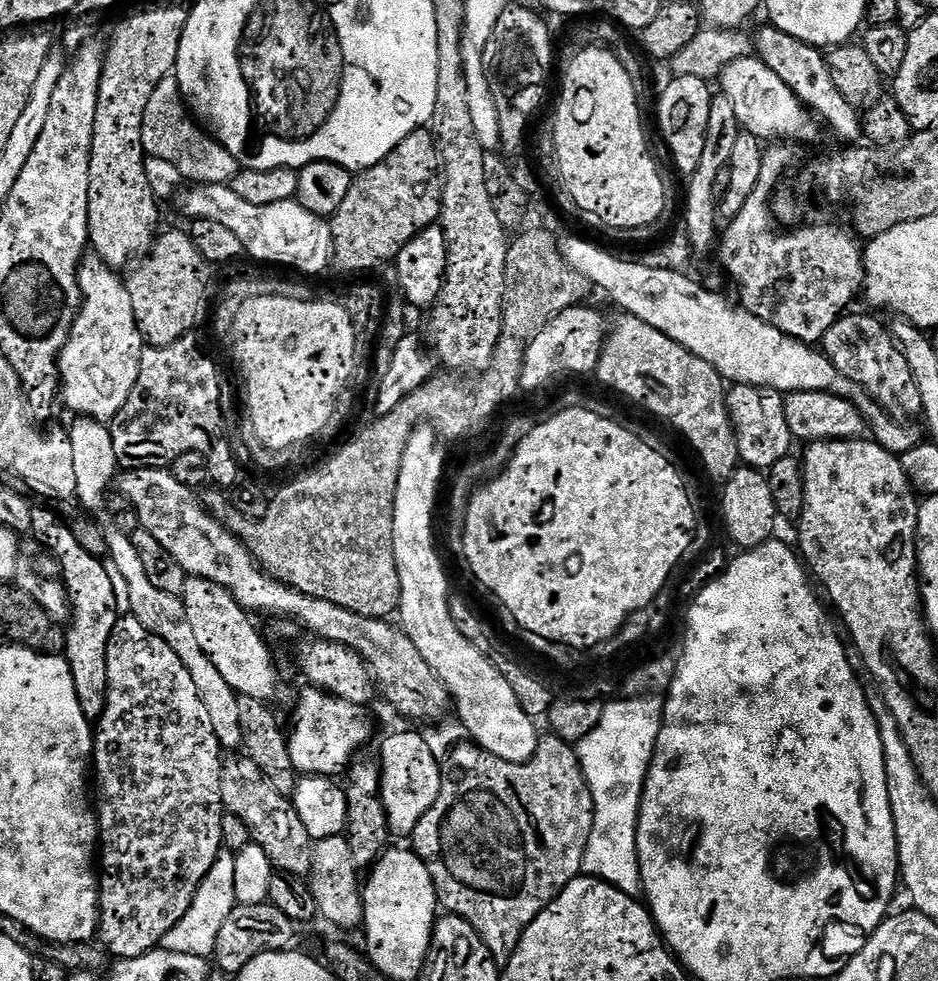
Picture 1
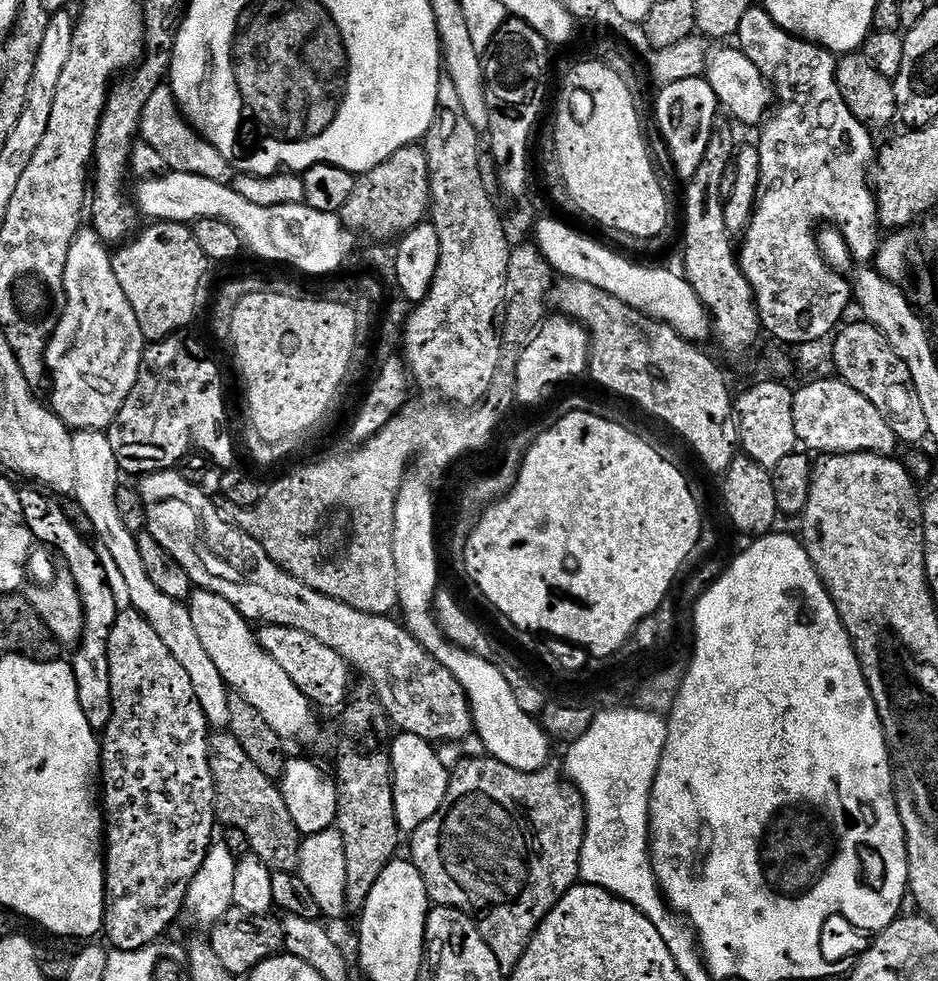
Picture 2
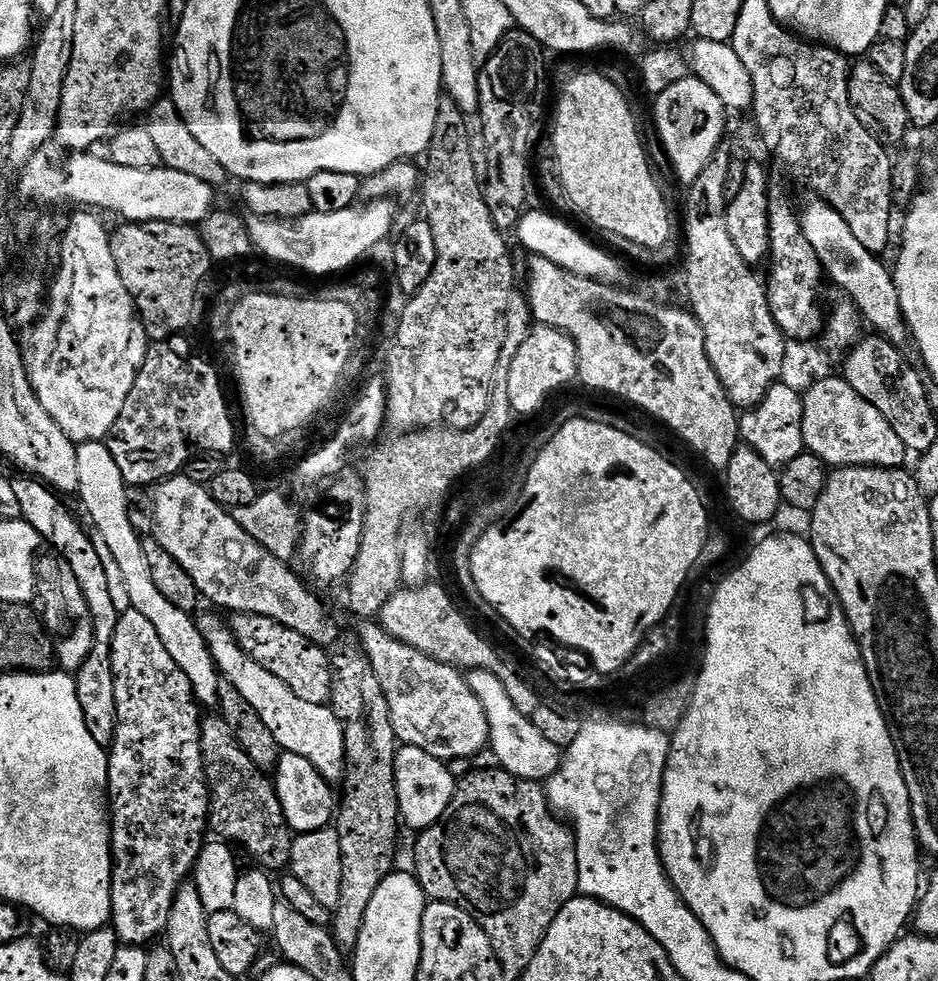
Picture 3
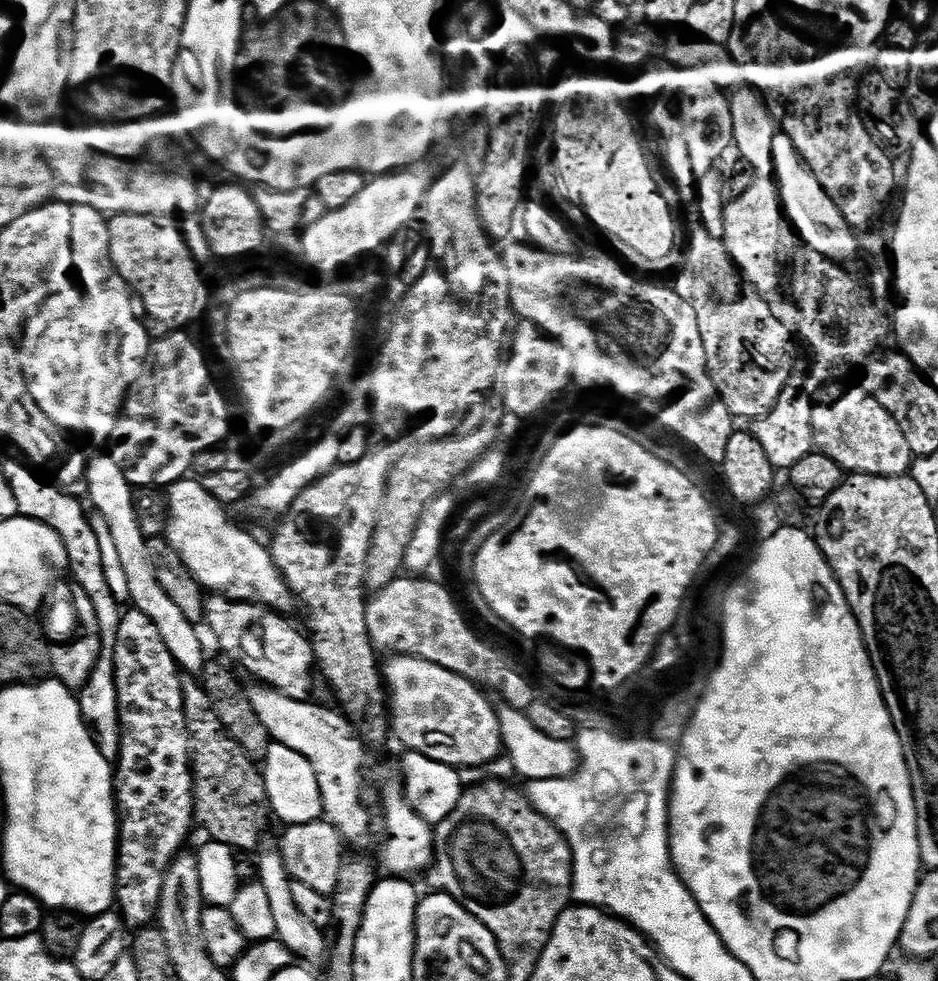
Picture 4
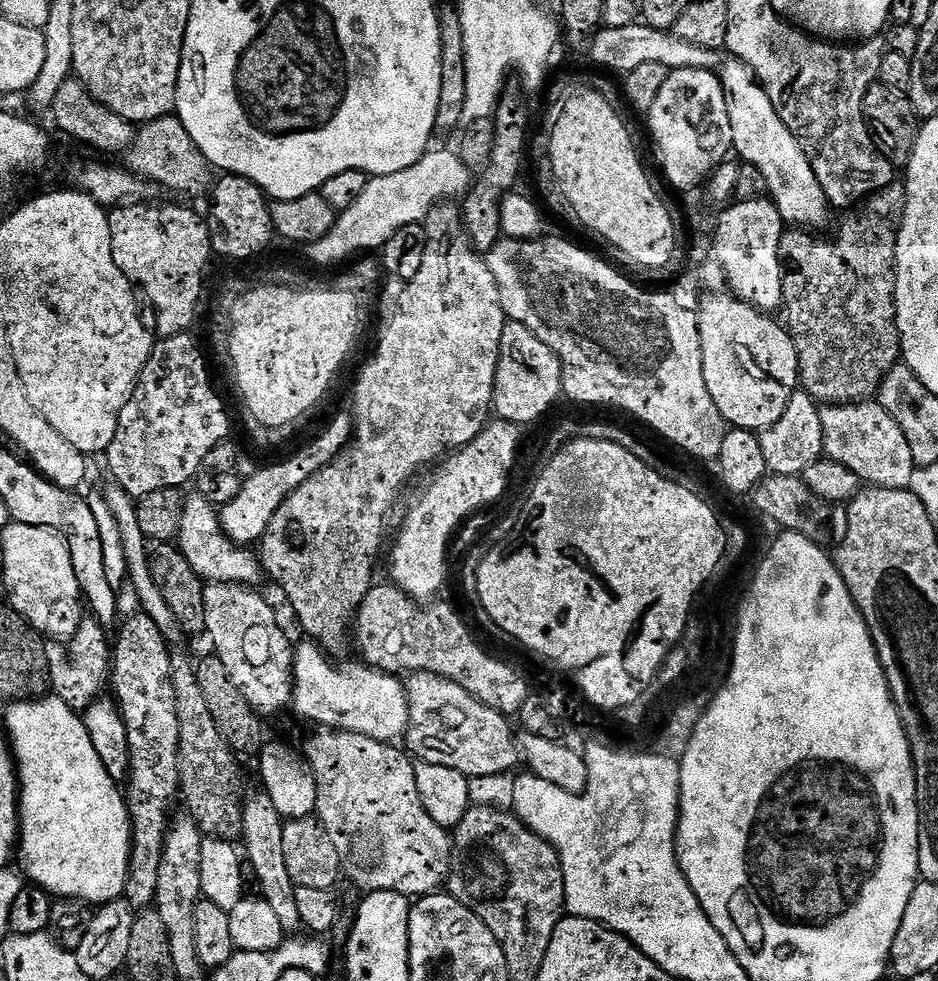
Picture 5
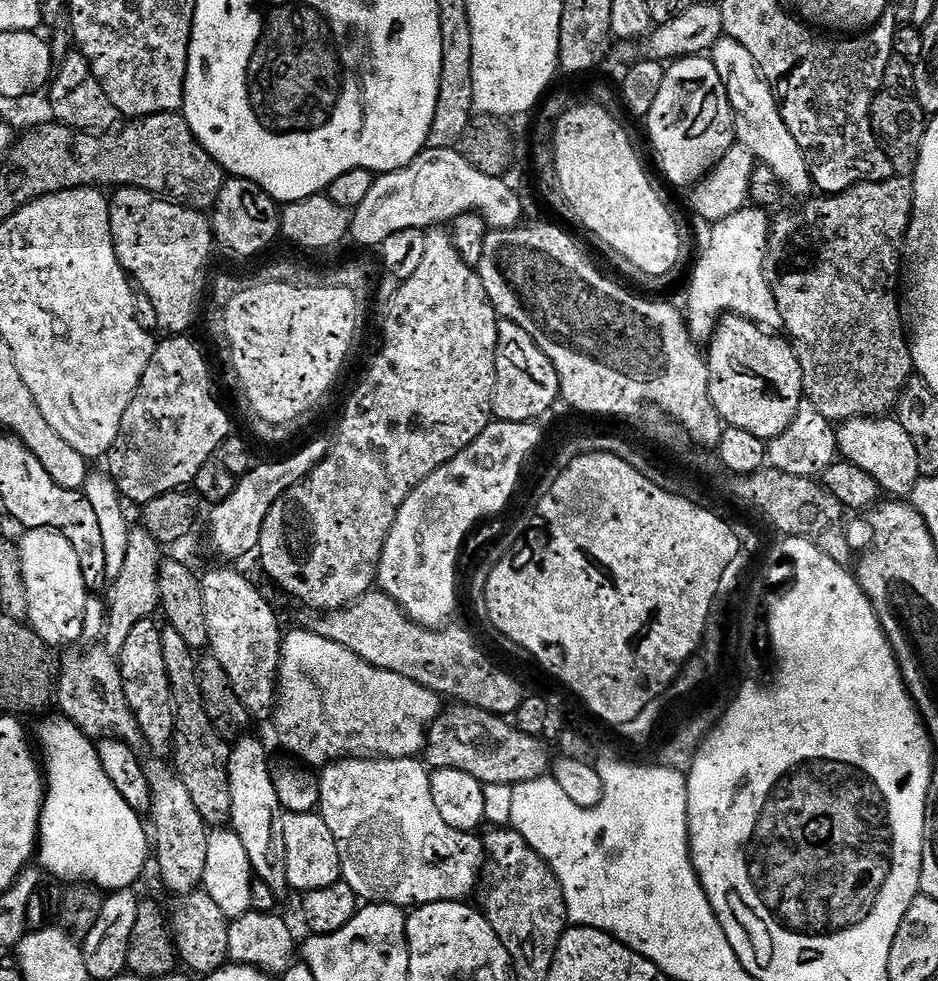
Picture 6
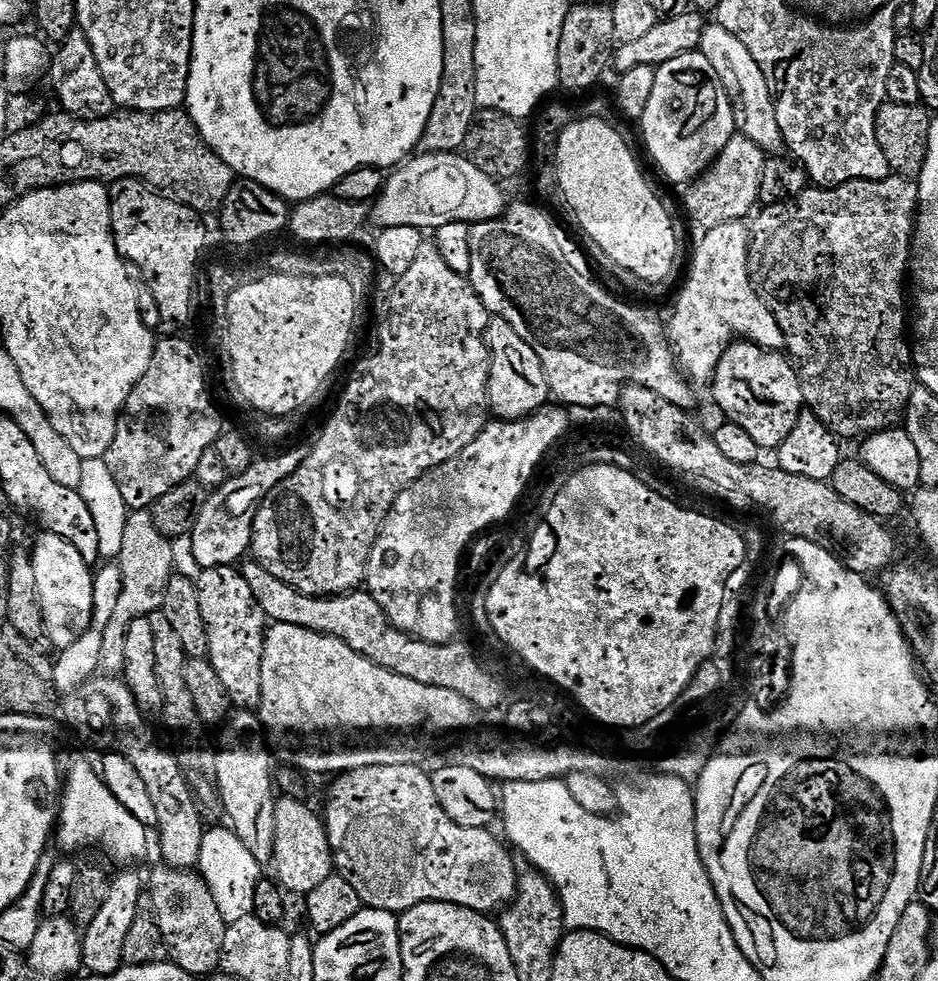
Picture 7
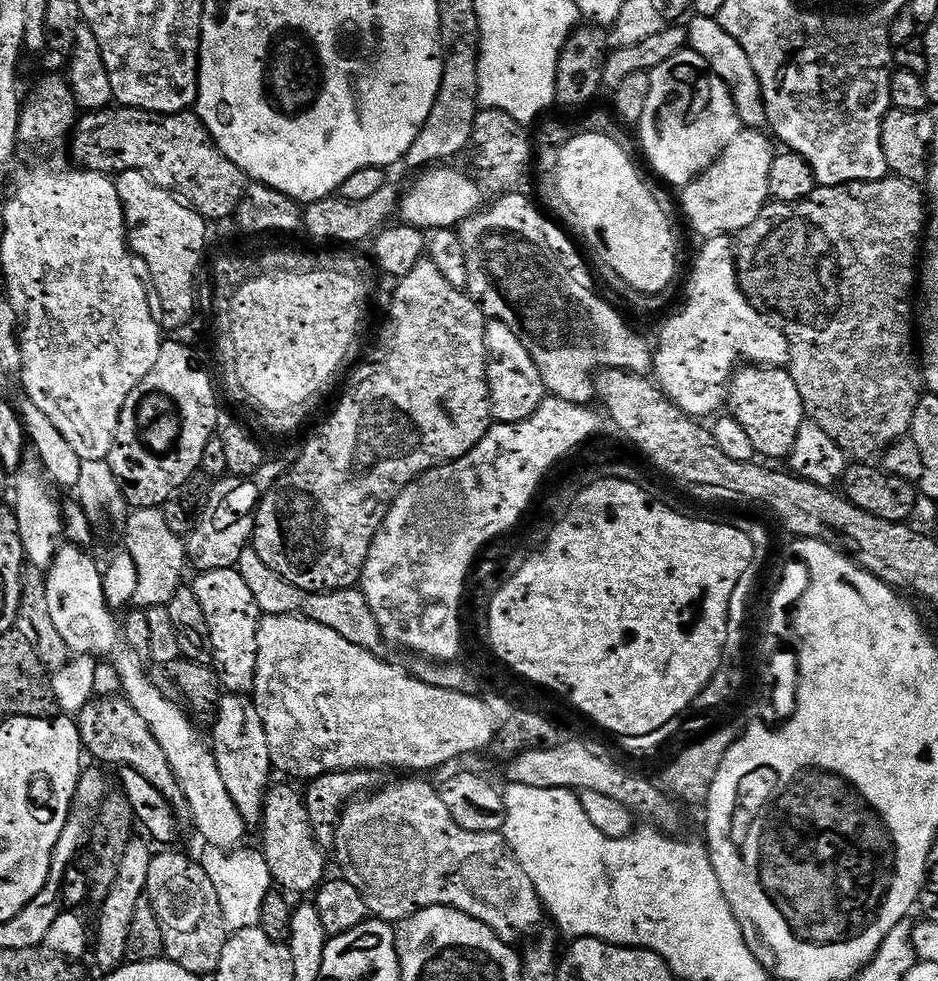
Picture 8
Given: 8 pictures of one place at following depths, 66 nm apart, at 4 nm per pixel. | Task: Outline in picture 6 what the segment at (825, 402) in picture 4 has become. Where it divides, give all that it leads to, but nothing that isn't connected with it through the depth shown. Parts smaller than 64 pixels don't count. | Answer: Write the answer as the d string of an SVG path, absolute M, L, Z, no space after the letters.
M883 416L843 421L836 430L836 446L839 455L870 474L881 491L894 498L911 497L914 483L921 477L920 459L899 419Z

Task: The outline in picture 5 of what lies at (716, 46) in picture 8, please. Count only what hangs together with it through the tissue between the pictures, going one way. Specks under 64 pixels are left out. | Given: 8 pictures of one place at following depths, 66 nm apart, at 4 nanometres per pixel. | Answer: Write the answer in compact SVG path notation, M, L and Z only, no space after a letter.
M728 58L728 61L723 64L724 61L719 65L718 75L720 85L724 87L724 97L730 114L732 147L735 155L740 155L739 159L743 163L753 164L758 166L758 170L762 170L762 178L766 178L766 186L768 187L767 195L772 203L776 205L776 209L780 212L785 225L803 226L808 230L820 230L820 227L828 220L830 205L818 178L814 178L814 170L810 166L798 138L794 138L794 134L790 134L786 122L782 122L778 110L774 106L774 102L770 102L768 91L756 79L756 73L748 65L735 58Z

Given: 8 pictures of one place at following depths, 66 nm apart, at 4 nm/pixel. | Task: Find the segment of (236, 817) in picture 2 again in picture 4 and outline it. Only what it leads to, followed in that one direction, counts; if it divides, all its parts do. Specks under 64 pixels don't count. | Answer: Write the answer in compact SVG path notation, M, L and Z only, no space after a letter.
M188 678L183 681L184 686L184 713L186 714L186 726L188 727L188 746L192 753L192 792L195 795L195 814L193 819L197 824L197 827L200 827L209 835L207 836L213 843L220 845L228 845L233 848L233 851L241 852L244 854L250 854L250 851L257 851L261 845L262 834L266 828L268 818L270 819L269 809L265 806L267 803L266 799L266 790L265 790L265 780L263 771L258 767L257 761L252 760L247 754L245 754L240 747L230 739L228 736L227 730L222 726L222 722L218 722L218 714L214 714L212 709L212 703L208 697L207 692L204 691L203 687L199 683L196 684L195 679Z

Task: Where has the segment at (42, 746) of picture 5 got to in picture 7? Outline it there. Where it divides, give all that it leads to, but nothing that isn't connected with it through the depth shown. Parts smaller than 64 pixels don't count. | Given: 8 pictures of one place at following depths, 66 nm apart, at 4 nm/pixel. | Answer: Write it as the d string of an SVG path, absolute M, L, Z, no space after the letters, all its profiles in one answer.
M76 760L69 768L67 765L66 779L62 784L62 795L58 805L58 827L54 832L55 843L57 840L66 851L72 852L71 854L79 853L81 850L104 848L108 852L107 859L112 864L114 862L122 864L118 866L136 866L134 864L148 856L148 836L150 836L149 829L144 828L142 822L138 822L138 818L134 818L134 814L130 814L130 810L126 810L126 806L122 806L118 798L114 798L114 794L110 794L106 782L94 764L88 760Z

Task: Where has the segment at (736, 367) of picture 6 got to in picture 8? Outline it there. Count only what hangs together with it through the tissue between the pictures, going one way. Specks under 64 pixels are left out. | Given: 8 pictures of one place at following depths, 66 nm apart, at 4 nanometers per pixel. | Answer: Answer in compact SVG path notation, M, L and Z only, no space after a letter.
M741 367L733 375L726 404L732 417L742 422L750 442L754 442L757 457L769 456L772 462L783 461L792 451L794 438L798 438L798 430L806 419L802 394L798 394L798 386L794 386L791 371L783 367Z

